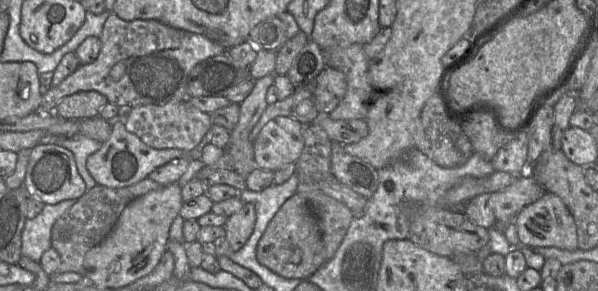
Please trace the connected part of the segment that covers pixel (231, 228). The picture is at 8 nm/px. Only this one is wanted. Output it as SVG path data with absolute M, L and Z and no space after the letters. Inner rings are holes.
M244 203L241 210L228 217L224 227L225 237L233 252L238 251L249 239L256 222L253 203Z

